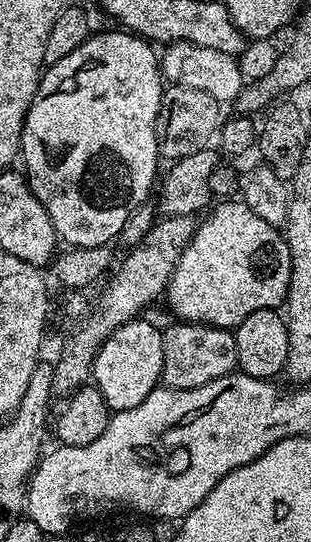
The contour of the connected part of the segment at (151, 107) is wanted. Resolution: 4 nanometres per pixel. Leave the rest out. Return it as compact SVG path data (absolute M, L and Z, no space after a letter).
M121 28L110 29L114 30L91 33L76 52L68 52L64 60L43 73L22 125L20 158L26 161L26 181L36 200L44 204L59 239L70 248L96 248L113 243L131 212L149 199L146 197L150 189L152 194L160 174L156 120L164 79L159 55L151 43L137 34Z

